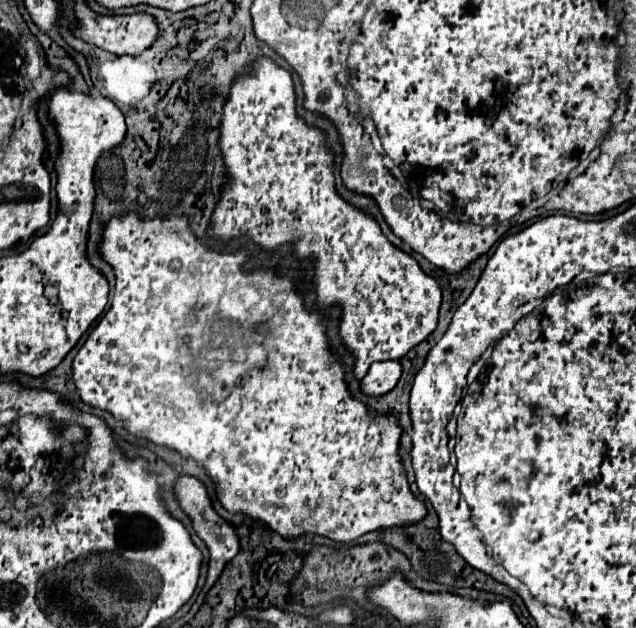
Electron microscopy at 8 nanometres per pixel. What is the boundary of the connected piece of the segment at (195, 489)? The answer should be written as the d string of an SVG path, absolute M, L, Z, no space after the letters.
M181 475L181 477L177 479L177 483L175 483L175 493L177 493L177 497L179 497L181 507L183 507L183 509L189 513L189 517L193 519L193 525L195 525L197 535L207 543L209 553L211 553L211 557L209 557L209 575L207 575L207 583L205 583L205 587L201 589L197 601L195 601L197 607L201 607L201 603L203 603L203 599L205 599L205 595L207 595L207 591L211 589L211 585L215 585L217 577L221 577L225 565L241 551L239 533L237 533L237 527L235 527L233 523L225 521L225 519L213 509L213 501L211 501L211 497L209 497L207 485L205 485L203 481L199 481L197 477Z

